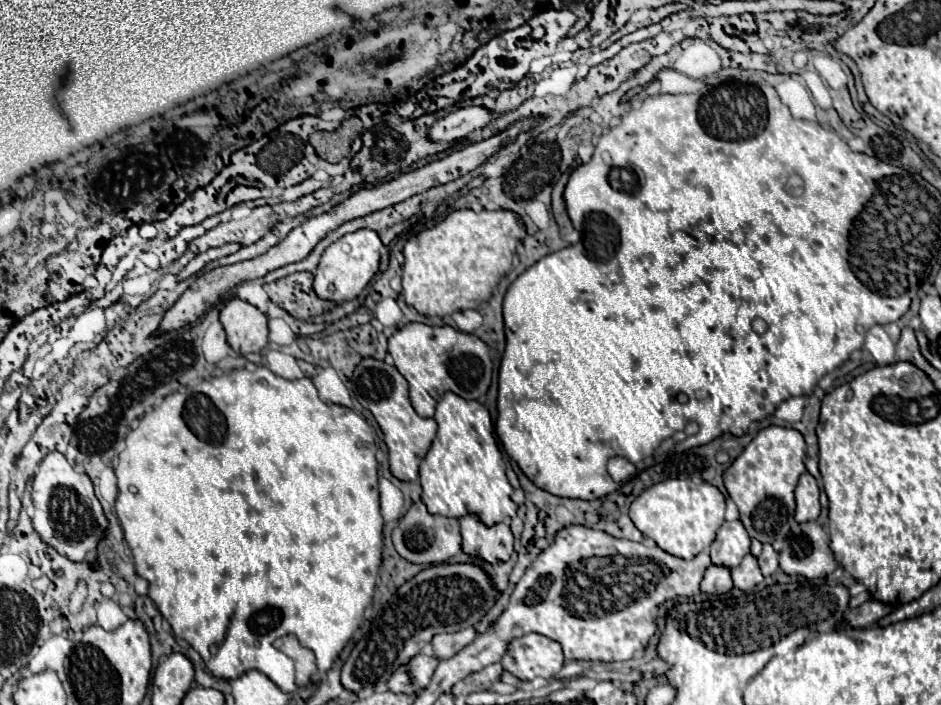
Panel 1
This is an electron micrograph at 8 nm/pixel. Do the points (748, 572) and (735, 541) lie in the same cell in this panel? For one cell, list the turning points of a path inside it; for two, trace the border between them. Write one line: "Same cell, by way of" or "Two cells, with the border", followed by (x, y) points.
Two cells, with the border (730, 570), (738, 567), (738, 565), (740, 565), (740, 563), (742, 562), (742, 559), (747, 554), (749, 554)

